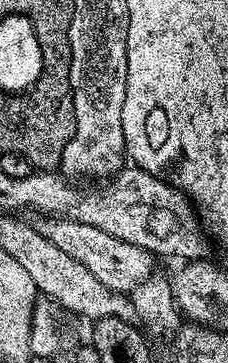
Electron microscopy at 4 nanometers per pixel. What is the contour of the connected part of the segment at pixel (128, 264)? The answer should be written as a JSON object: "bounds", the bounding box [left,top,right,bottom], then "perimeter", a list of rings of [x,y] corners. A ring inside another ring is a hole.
{"bounds":[32,215,154,294],"perimeter":[[[43,215],[36,219],[32,225],[38,234],[56,244],[58,249],[66,250],[74,262],[82,262],[82,266],[86,266],[86,270],[90,270],[98,282],[110,286],[110,290],[128,294],[140,281],[153,275],[154,257],[144,248],[134,246],[122,238],[114,238],[114,234],[106,234],[98,226],[69,220],[66,216]]]}

